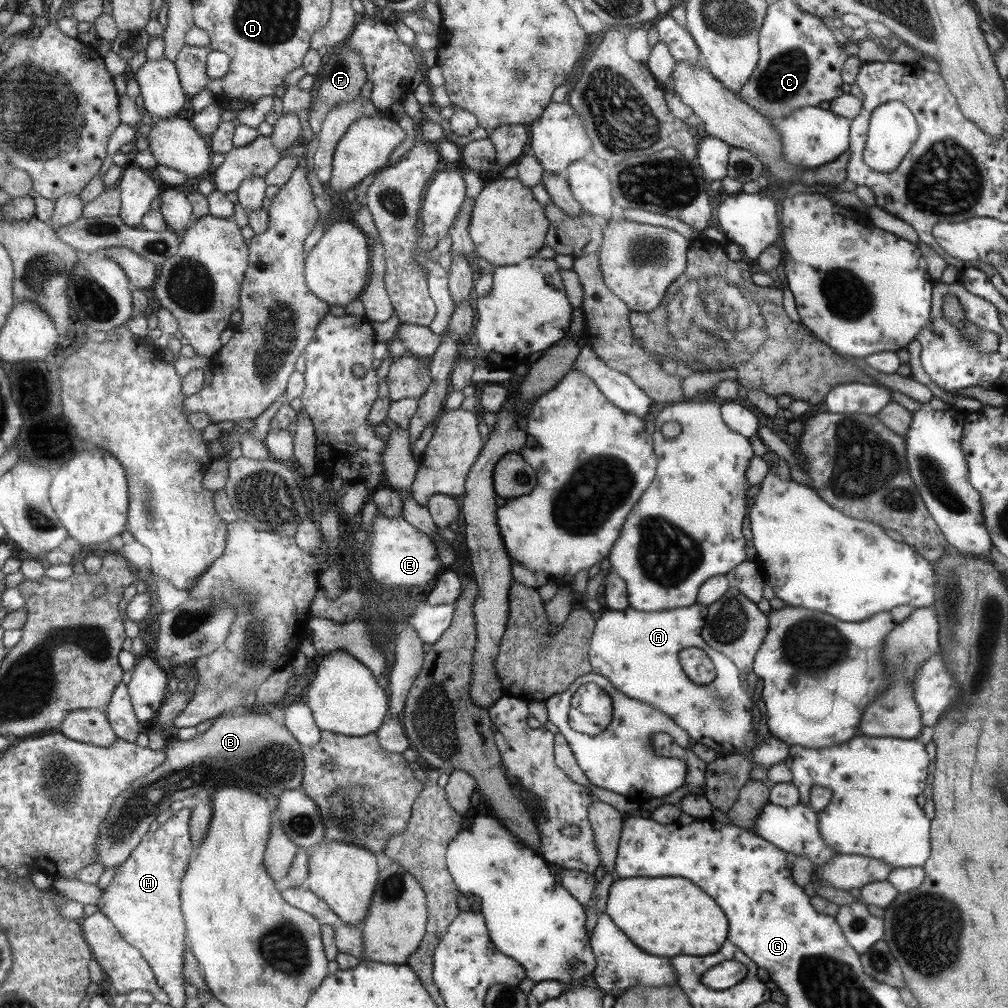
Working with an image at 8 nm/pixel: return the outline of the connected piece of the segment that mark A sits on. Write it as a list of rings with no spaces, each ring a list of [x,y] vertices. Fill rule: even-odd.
[[[692,605],[661,612],[642,612],[630,607],[621,611],[605,611],[595,621],[594,634],[590,640],[589,659],[593,673],[603,676],[618,691],[632,699],[649,703],[663,714],[669,715],[695,742],[703,748],[713,750],[717,756],[743,754],[753,748],[755,728],[751,724],[751,700],[741,690],[738,668],[733,660],[723,653],[713,650],[702,638],[702,628],[706,625],[707,607]],[[695,646],[702,650],[714,664],[715,679],[707,685],[690,682],[679,669],[680,651]]]

